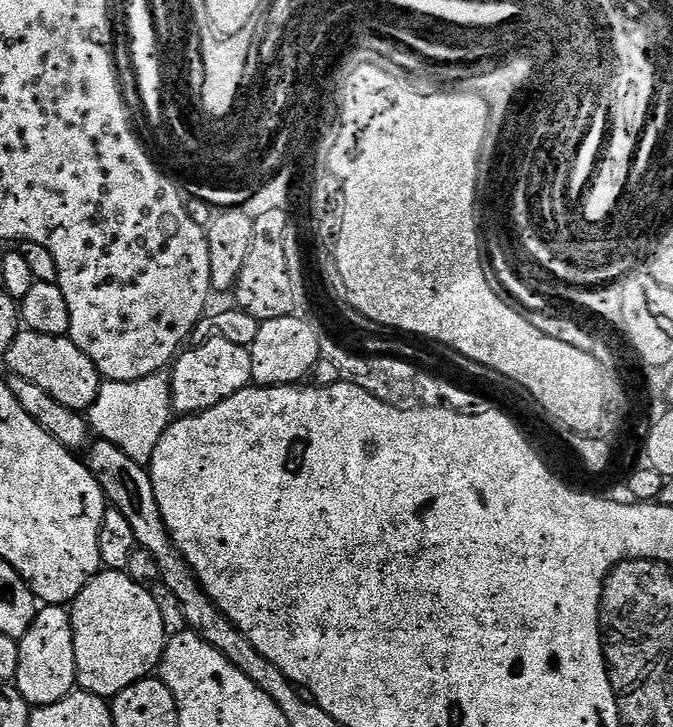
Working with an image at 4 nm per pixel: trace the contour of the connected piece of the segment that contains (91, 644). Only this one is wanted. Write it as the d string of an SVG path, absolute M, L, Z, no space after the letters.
M101 570L70 605L74 630L76 683L95 696L115 698L126 686L147 680L164 657L166 633L158 602L127 571Z

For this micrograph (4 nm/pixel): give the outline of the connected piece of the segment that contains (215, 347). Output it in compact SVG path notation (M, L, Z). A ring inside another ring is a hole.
M215 336L190 348L181 351L170 368L173 413L190 416L205 412L253 383L251 351L238 342Z

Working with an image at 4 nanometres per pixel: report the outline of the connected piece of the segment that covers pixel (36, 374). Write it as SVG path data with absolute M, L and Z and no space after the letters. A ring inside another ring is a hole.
M22 330L14 338L10 350L3 353L2 360L8 363L8 372L14 376L27 378L30 382L42 386L50 398L58 398L62 406L83 413L98 398L98 390L102 383L100 371L74 346L67 336L51 336Z

